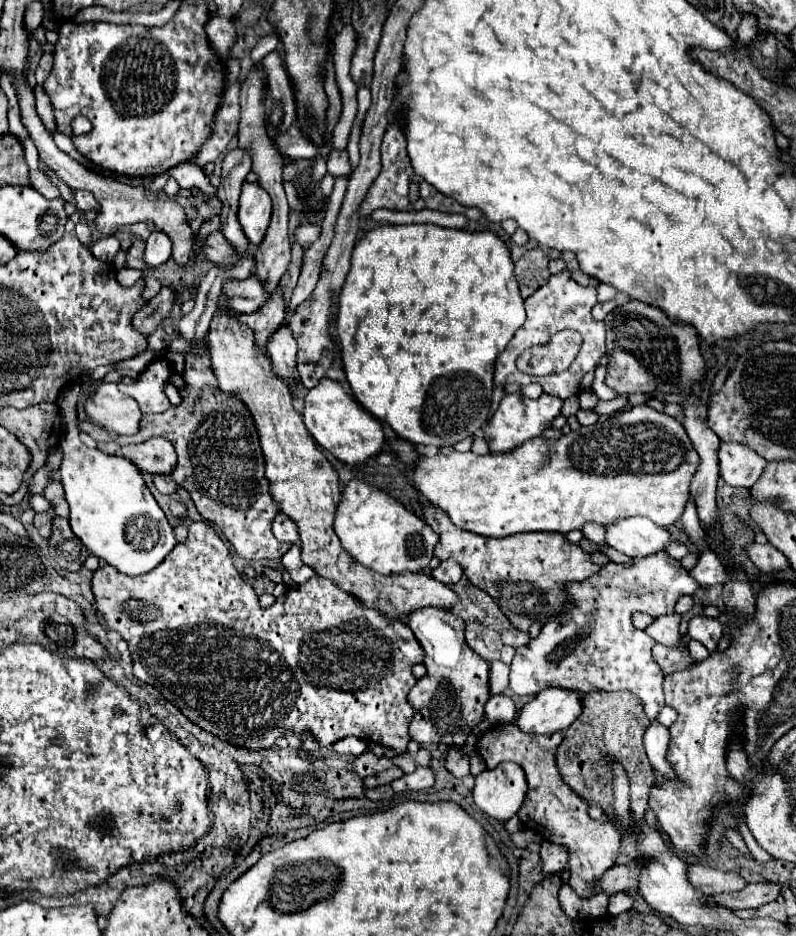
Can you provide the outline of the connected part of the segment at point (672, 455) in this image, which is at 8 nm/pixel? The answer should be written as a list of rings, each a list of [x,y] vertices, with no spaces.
[[[642,404],[642,406],[634,406],[630,412],[612,416],[612,418],[602,420],[602,422],[592,424],[592,426],[582,426],[578,432],[570,432],[570,434],[560,436],[560,438],[532,438],[532,440],[526,440],[524,444],[520,444],[518,448],[514,448],[514,450],[510,450],[506,454],[476,456],[474,452],[464,452],[464,454],[462,452],[454,452],[450,456],[444,456],[444,454],[438,454],[438,456],[432,456],[432,458],[424,456],[414,466],[412,478],[414,478],[416,490],[428,502],[432,502],[438,508],[446,510],[448,516],[452,518],[452,522],[458,528],[464,528],[464,530],[470,530],[470,532],[476,532],[476,534],[482,534],[482,536],[504,538],[504,536],[512,536],[512,534],[520,534],[520,532],[558,532],[558,534],[568,534],[570,530],[580,530],[586,522],[596,522],[596,524],[606,526],[608,522],[614,522],[616,518],[626,518],[626,516],[646,516],[654,524],[658,524],[662,528],[668,528],[670,524],[674,524],[684,514],[684,508],[686,508],[686,502],[688,502],[688,496],[690,496],[690,480],[692,480],[694,472],[698,470],[698,464],[700,464],[698,452],[694,450],[686,430],[682,430],[682,424],[676,418],[672,418],[668,414],[662,414],[662,412]]]

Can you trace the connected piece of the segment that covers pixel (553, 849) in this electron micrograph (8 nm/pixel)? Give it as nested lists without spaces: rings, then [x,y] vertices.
[[[552,842],[540,844],[540,866],[544,874],[556,874],[566,866],[566,850]]]

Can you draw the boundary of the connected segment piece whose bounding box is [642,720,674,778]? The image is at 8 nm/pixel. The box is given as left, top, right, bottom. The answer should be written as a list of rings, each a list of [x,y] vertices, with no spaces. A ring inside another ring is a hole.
[[[652,720],[650,726],[644,732],[644,750],[650,760],[650,764],[666,778],[674,778],[674,770],[670,770],[670,764],[666,762],[666,750],[670,742],[670,732],[666,726],[662,726],[658,720]]]

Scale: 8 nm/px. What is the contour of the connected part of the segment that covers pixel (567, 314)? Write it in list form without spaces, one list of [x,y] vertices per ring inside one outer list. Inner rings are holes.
[[[562,270],[558,274],[552,274],[548,278],[548,282],[544,286],[540,286],[530,298],[526,298],[526,322],[522,324],[522,328],[514,334],[514,338],[510,340],[510,344],[506,346],[506,350],[496,358],[496,368],[494,368],[494,386],[506,386],[506,384],[530,384],[530,382],[538,382],[542,384],[544,392],[546,394],[552,394],[556,398],[570,398],[570,396],[576,396],[580,394],[582,386],[582,378],[584,374],[596,370],[598,366],[598,360],[600,356],[606,352],[606,346],[604,346],[604,338],[606,338],[606,330],[604,330],[604,322],[598,322],[592,318],[590,310],[592,306],[598,302],[596,300],[596,288],[590,288],[590,286],[580,286],[578,282],[574,282],[570,278],[570,272],[568,270]],[[560,330],[578,330],[582,336],[584,336],[584,342],[582,342],[582,350],[580,354],[576,356],[576,360],[572,362],[572,366],[562,372],[562,374],[554,374],[554,376],[546,376],[546,378],[534,378],[534,376],[528,376],[528,374],[522,374],[518,368],[516,368],[516,358],[526,350],[526,348],[532,348],[532,346],[544,346],[556,332]]]

